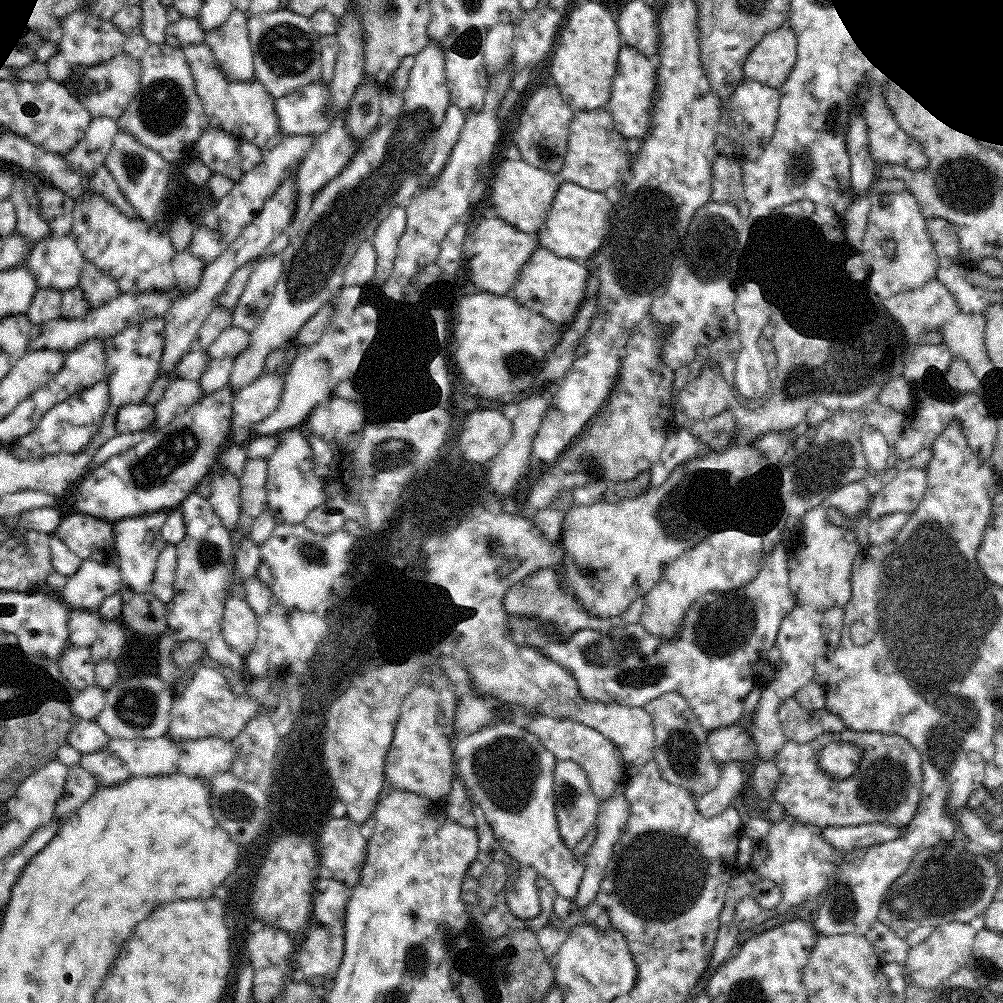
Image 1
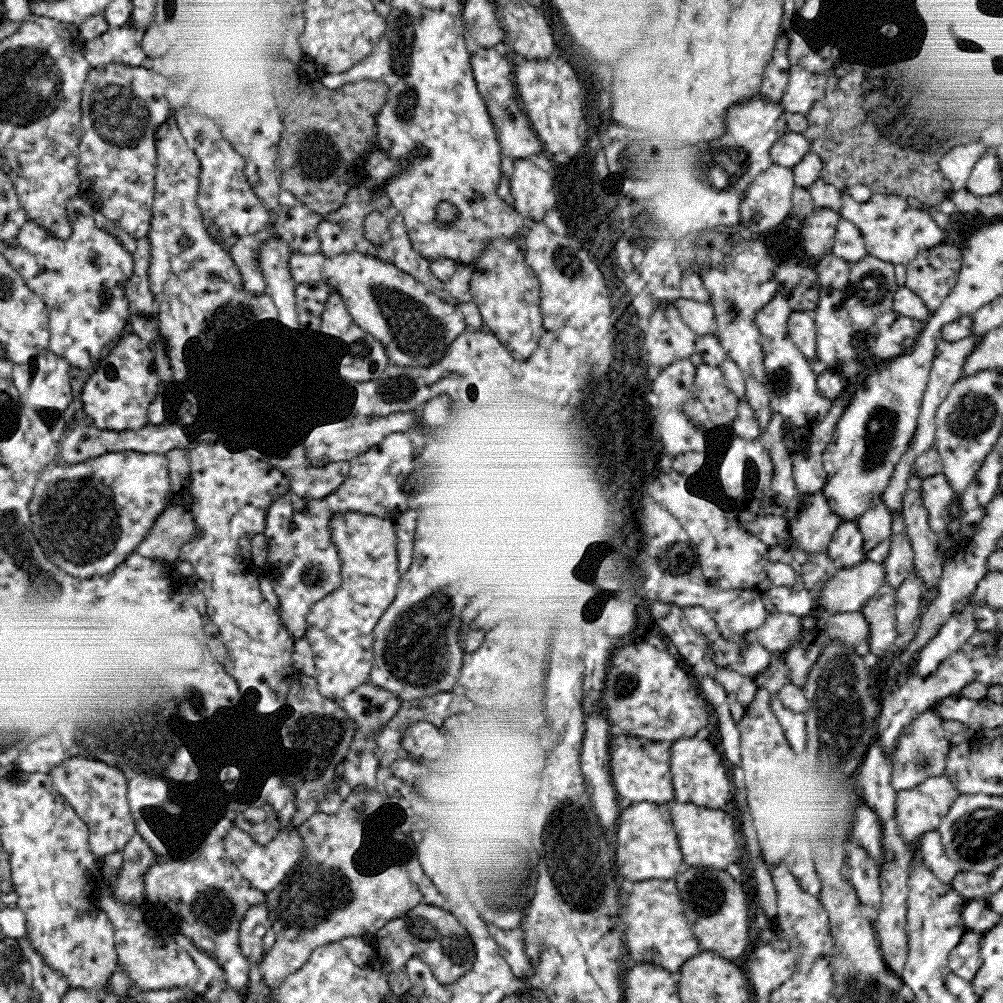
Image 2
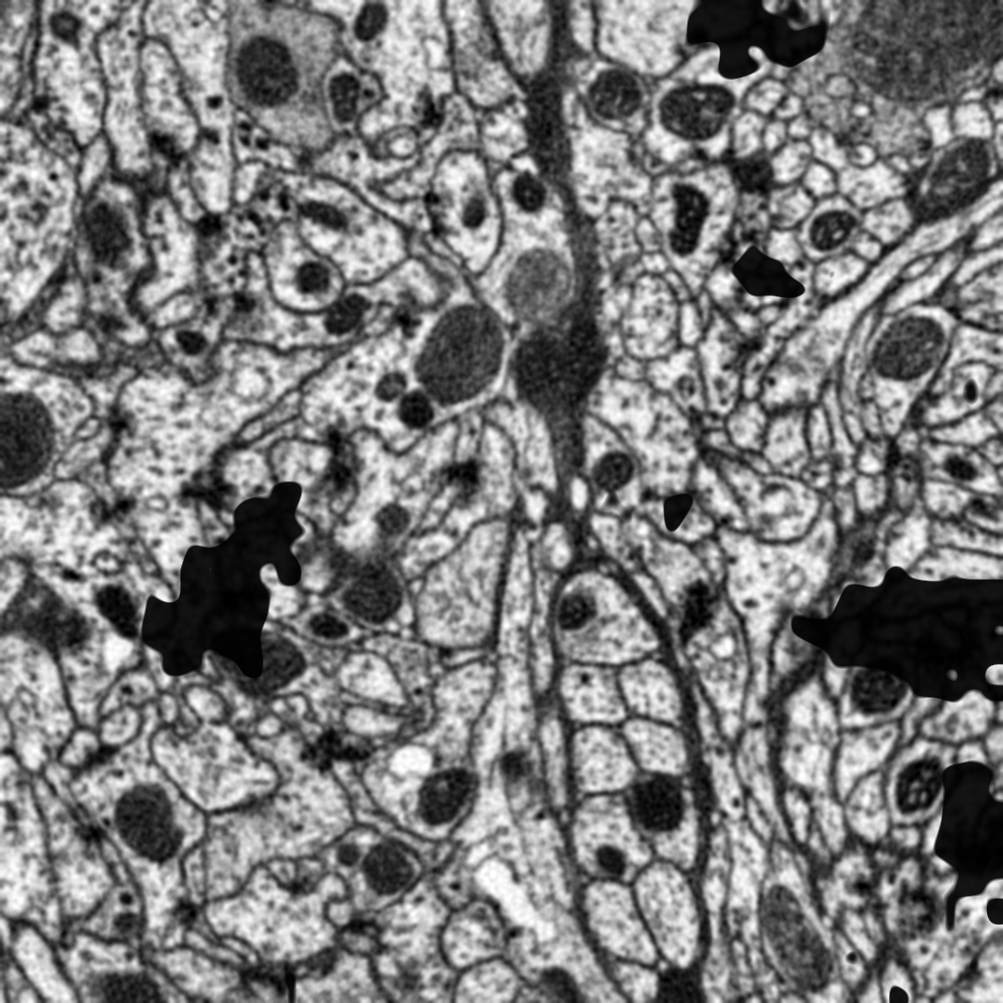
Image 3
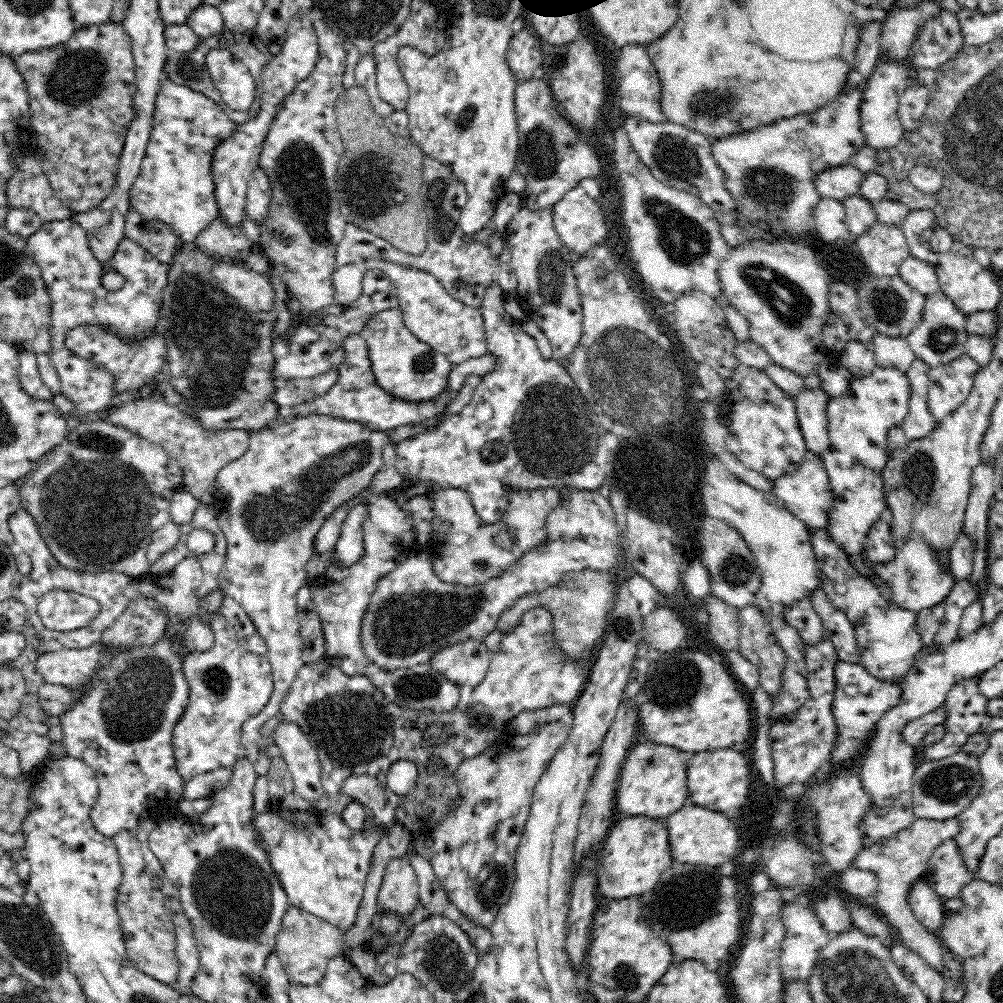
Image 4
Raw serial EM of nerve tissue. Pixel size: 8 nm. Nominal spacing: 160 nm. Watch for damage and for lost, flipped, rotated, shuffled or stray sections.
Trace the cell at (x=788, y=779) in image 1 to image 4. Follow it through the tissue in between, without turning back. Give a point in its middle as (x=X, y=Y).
(x=99, y=498)

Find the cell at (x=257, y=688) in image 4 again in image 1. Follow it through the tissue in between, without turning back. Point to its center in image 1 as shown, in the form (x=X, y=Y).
(x=943, y=632)

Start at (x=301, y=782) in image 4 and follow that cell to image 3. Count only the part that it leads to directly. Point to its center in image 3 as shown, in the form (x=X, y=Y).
(x=171, y=428)

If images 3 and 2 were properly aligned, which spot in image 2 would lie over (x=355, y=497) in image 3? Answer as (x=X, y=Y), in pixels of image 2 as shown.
(x=409, y=563)

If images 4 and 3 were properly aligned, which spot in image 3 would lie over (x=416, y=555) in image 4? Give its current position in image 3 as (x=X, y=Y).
(x=330, y=497)

